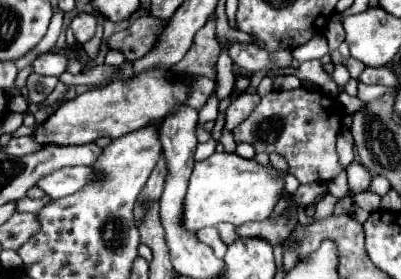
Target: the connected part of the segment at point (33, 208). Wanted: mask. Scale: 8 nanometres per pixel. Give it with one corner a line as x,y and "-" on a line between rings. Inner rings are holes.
26,196
24,200
18,200
18,202
16,202
16,206
18,206
18,210
20,210
20,212
24,212
24,210
26,210
26,212
34,212
34,214
36,214
36,212
40,212
40,210
42,210
46,204
50,204
50,202
52,202
52,200
50,200
48,196
38,198
38,200
32,200
32,198
28,198
28,196

